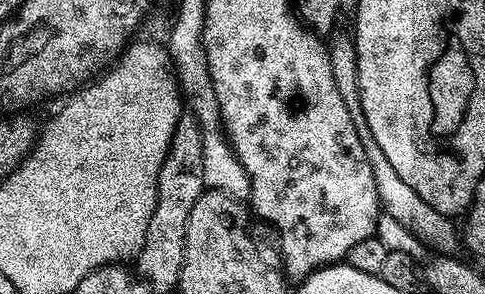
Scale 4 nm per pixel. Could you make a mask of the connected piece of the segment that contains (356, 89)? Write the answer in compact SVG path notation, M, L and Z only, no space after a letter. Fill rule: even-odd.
M338 37L333 44L329 45L329 56L331 58L331 73L334 76L334 84L341 95L343 102L346 104L350 118L354 124L355 133L358 134L360 143L363 146L363 153L367 162L371 166L371 172L374 174L375 189L378 190L379 202L381 209L394 218L394 222L402 222L402 226L406 226L406 230L410 230L410 234L414 234L420 239L421 245L428 244L436 254L452 254L459 249L462 244L461 237L458 235L456 228L451 219L442 215L438 210L434 210L430 206L430 202L422 202L422 198L418 198L418 194L414 194L414 190L410 190L410 186L406 186L406 182L402 182L402 178L395 173L394 166L387 161L386 154L382 148L378 146L378 142L374 140L373 134L370 132L369 124L366 122L364 111L360 102L360 87L358 86L357 74L357 54L355 43L348 37Z

